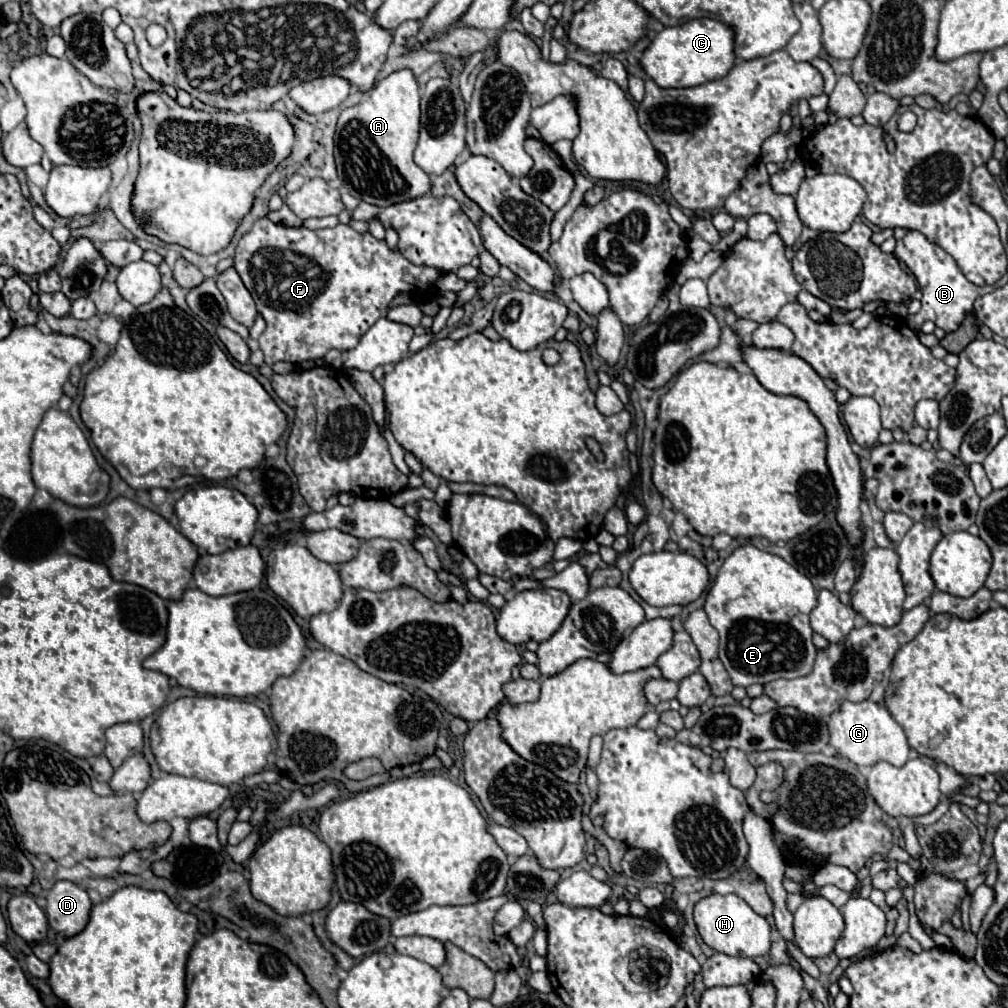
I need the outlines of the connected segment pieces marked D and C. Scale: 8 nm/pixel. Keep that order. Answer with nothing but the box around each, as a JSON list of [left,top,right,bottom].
[[47,881,91,937],[641,17,735,87]]

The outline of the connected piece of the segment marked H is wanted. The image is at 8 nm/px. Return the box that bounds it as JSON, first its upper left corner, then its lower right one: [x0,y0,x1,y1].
[695,895,771,957]

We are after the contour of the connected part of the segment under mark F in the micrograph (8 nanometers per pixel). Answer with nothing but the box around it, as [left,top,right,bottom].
[235,219,441,365]

